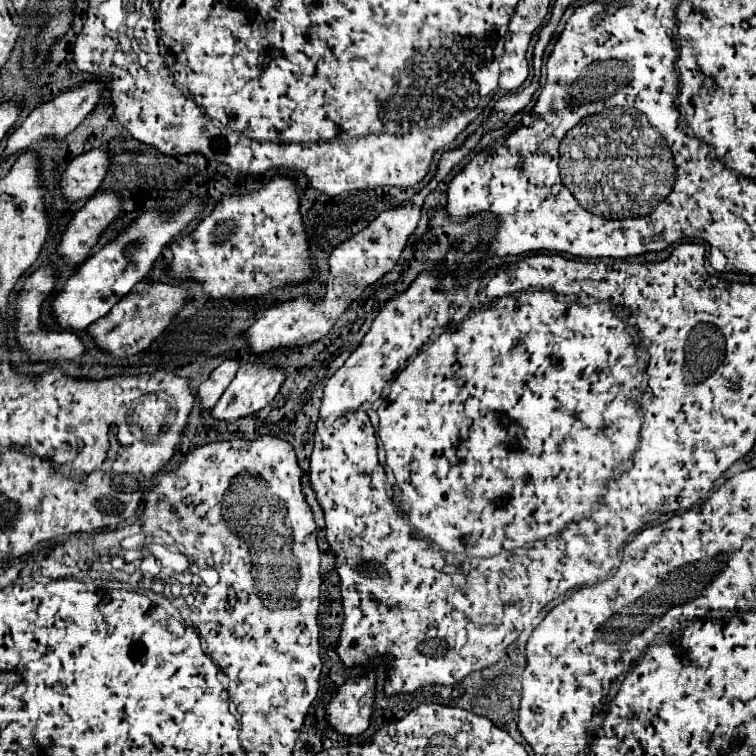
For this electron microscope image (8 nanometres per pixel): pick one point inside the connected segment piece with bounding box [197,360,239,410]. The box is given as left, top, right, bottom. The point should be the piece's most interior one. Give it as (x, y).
(210, 391)

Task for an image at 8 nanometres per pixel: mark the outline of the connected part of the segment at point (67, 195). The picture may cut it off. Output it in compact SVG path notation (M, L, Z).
M103 148L85 152L73 158L69 166L65 168L65 172L61 174L59 186L61 186L63 198L69 204L83 200L83 198L91 198L107 174L109 162L111 160L107 156L107 150Z

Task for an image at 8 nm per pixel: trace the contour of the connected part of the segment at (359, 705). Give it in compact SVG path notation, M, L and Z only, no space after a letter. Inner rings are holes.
M375 670L369 680L347 678L325 704L327 724L345 736L359 736L369 728L375 704Z

